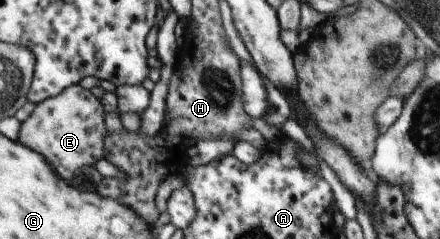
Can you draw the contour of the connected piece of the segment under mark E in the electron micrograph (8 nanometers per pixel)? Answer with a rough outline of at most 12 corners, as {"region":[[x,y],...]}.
{"region":[[80,85],[38,102],[19,142],[61,178],[103,156],[104,107]]}

